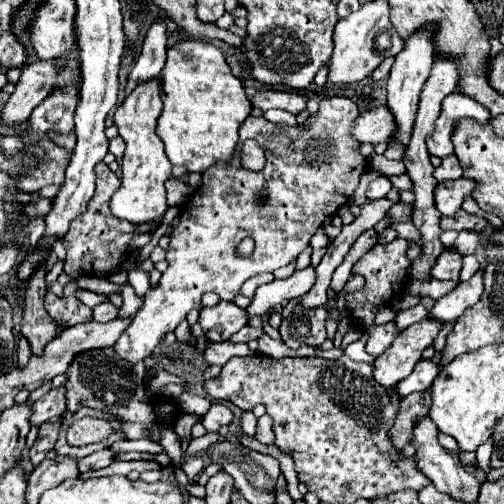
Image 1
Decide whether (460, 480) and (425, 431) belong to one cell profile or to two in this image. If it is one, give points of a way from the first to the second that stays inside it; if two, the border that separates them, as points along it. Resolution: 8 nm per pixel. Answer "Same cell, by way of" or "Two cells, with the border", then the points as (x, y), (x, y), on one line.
Same cell, by way of (438, 458)

